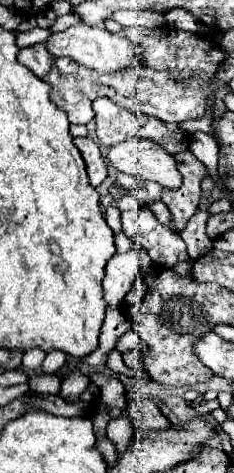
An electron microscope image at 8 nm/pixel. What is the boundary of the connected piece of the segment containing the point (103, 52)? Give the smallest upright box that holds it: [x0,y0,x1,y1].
[45,23,135,73]

